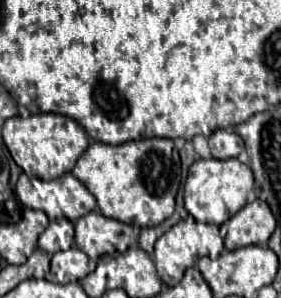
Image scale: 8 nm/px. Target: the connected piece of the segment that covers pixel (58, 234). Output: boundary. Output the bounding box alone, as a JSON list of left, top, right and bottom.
[39,218,73,254]

